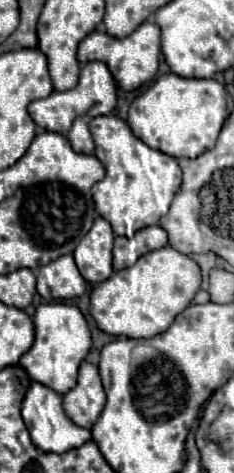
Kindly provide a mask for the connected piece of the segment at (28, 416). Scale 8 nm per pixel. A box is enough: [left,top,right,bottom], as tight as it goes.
[23,383,91,453]

